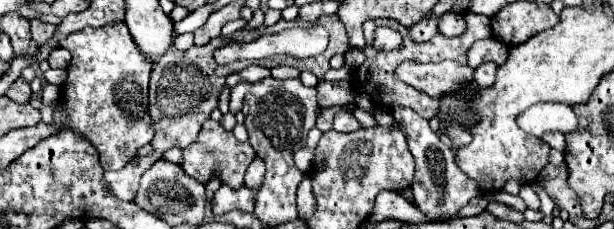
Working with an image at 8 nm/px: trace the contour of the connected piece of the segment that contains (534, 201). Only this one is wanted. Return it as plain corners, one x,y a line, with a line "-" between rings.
525,184
522,186
519,196
526,202
526,205
529,209
539,210
540,208
540,199
537,194
532,190
531,186

